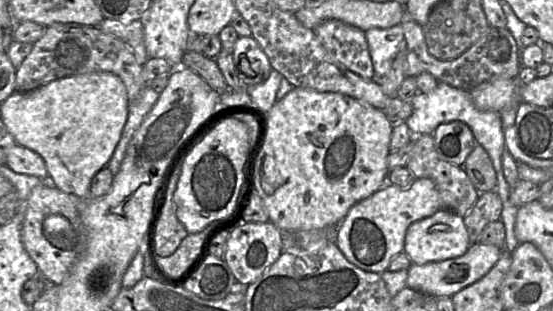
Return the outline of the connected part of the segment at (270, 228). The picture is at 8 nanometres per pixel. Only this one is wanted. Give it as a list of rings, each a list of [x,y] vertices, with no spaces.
[[[244,222],[230,232],[226,241],[224,261],[236,280],[245,286],[260,278],[282,253],[281,230],[272,222]]]

